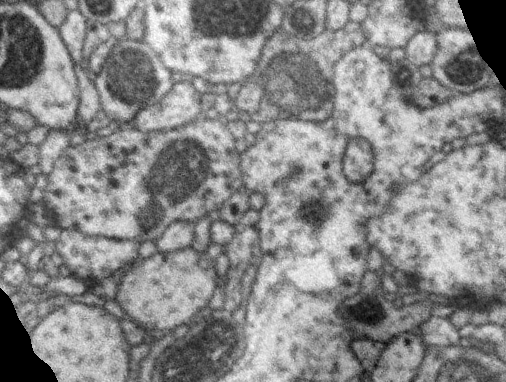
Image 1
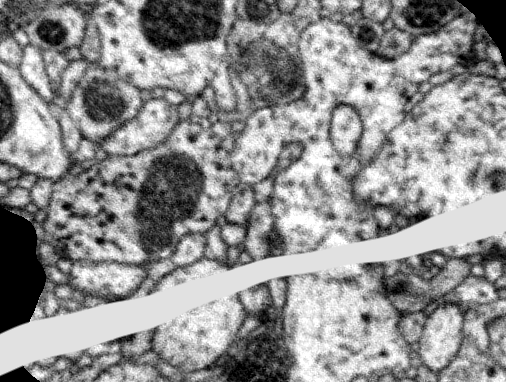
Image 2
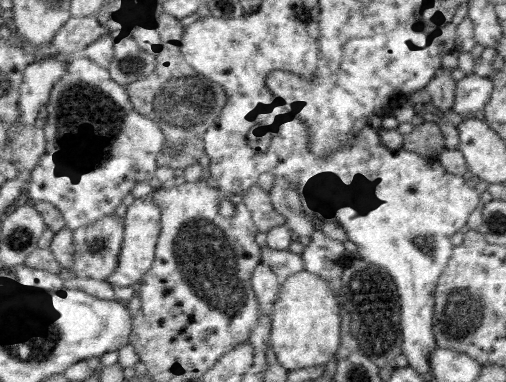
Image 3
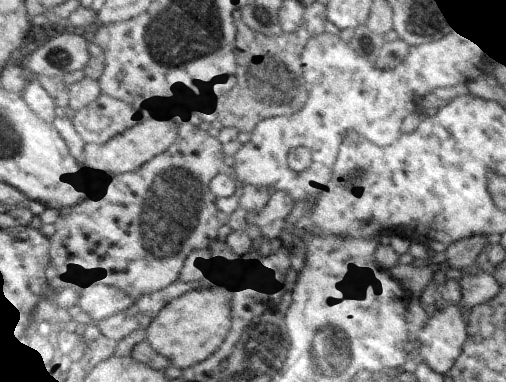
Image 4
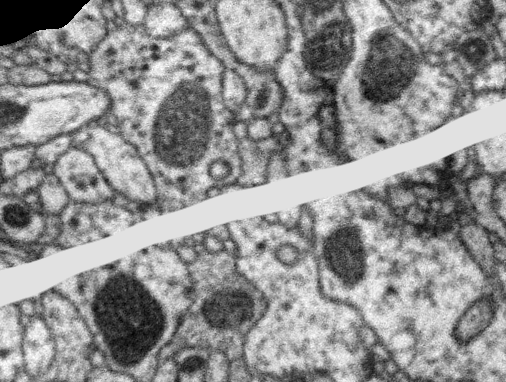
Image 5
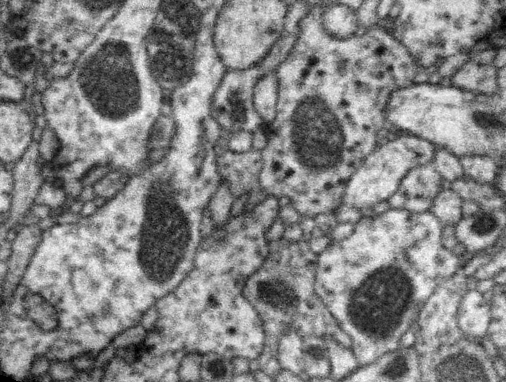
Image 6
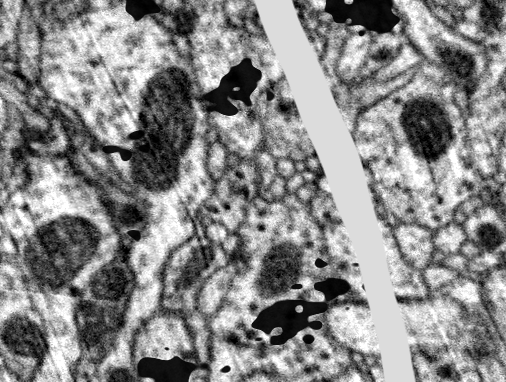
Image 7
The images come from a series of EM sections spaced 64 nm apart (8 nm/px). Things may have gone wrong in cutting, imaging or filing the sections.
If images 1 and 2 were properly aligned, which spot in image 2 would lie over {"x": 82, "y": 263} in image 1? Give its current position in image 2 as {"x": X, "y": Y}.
{"x": 101, "y": 288}

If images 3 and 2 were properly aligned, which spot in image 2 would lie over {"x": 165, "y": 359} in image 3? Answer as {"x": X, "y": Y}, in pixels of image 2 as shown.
{"x": 65, "y": 223}

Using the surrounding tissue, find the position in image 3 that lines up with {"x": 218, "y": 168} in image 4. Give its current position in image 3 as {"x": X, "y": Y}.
{"x": 212, "y": 200}

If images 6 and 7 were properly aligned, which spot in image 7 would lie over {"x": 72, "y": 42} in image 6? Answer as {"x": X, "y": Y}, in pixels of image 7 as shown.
{"x": 11, "y": 274}

